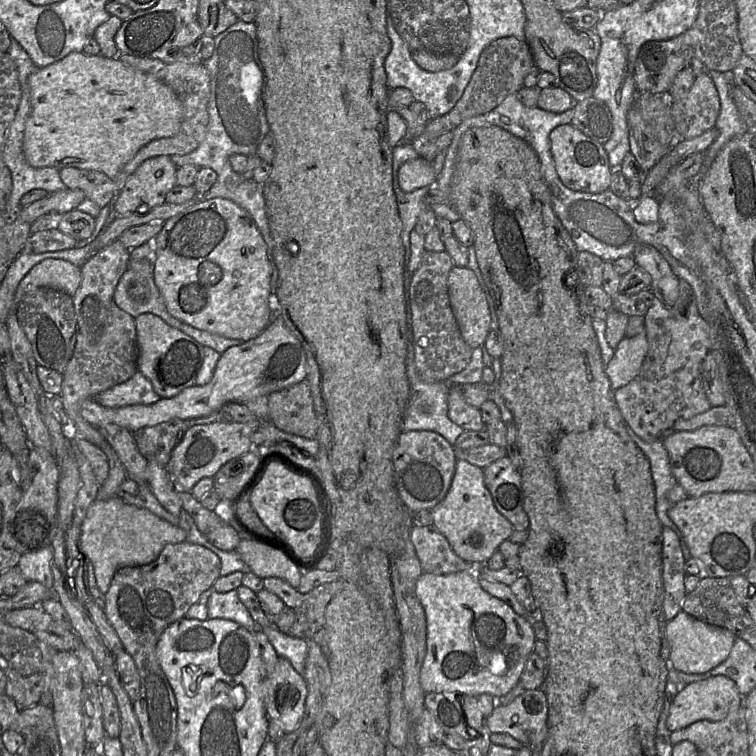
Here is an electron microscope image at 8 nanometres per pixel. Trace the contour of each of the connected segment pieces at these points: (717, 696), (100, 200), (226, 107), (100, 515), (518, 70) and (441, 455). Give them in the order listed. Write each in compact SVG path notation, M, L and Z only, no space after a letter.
M723 675L709 677L686 684L679 689L670 702L666 726L672 732L700 720L720 721L740 706L743 706L743 696L739 693L736 683L732 679Z
M68 167L60 169L59 175L68 189L83 191L101 209L115 197L114 182L102 172Z
M238 20L237 23L214 39L215 47L212 56L202 62L210 77L209 123L206 136L191 153L173 155L170 158L177 168L194 165L197 168L211 168L217 173L217 180L211 189L205 193L197 193L199 202L221 197L235 202L251 215L267 246L267 257L272 267L270 293L275 294L278 270L273 261L274 242L266 212L263 184L244 179L241 174L233 170L229 161L230 156L233 154L245 156L255 154L260 142L270 133L263 102L265 78L259 58L255 22L246 23Z
M119 496L95 499L81 524L79 536L82 554L92 563L97 587L103 595L109 590L111 580L119 569L149 564L157 559L167 544L185 540L186 532L178 525L145 508L128 504Z
M503 37L492 41L479 56L472 77L468 77L471 81L462 97L449 113L429 119L424 135L429 140L437 140L445 132L453 131L465 119L492 111L506 96L518 92L523 87L524 78L534 67L535 61L526 41L520 41L515 37Z
M402 431L393 451L393 473L397 492L410 512L431 510L447 494L455 472L455 448L434 431Z

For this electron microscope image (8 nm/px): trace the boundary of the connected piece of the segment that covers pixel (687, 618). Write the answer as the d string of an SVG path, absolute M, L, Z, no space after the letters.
M684 611L666 622L670 666L678 672L703 674L722 663L730 654L736 636L729 630L705 623Z

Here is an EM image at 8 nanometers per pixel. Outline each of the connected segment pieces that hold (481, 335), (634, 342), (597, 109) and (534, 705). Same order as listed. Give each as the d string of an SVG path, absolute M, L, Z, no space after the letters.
M454 265L448 275L448 295L464 341L473 349L483 346L490 331L491 314L474 271Z
M645 330L633 337L625 336L620 341L612 359L605 366L613 390L626 385L639 373L647 351Z
M594 97L575 103L571 125L604 145L612 134L612 116L606 104Z
M543 689L525 690L506 705L497 704L485 718L490 733L506 733L531 748L541 748L548 735L548 704Z

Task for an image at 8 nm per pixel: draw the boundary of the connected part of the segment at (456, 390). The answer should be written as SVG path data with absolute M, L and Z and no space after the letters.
M460 385L449 387L448 417L464 430L482 430L485 427L479 408L464 400Z

